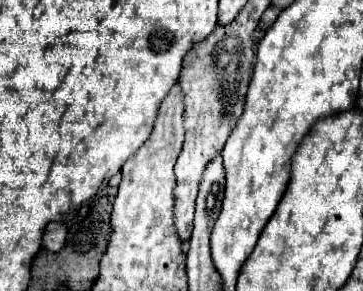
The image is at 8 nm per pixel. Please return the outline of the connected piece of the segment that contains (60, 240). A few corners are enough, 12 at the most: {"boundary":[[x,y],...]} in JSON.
{"boundary":[[51,222],[43,232],[43,248],[59,252],[67,238],[65,224]]}

